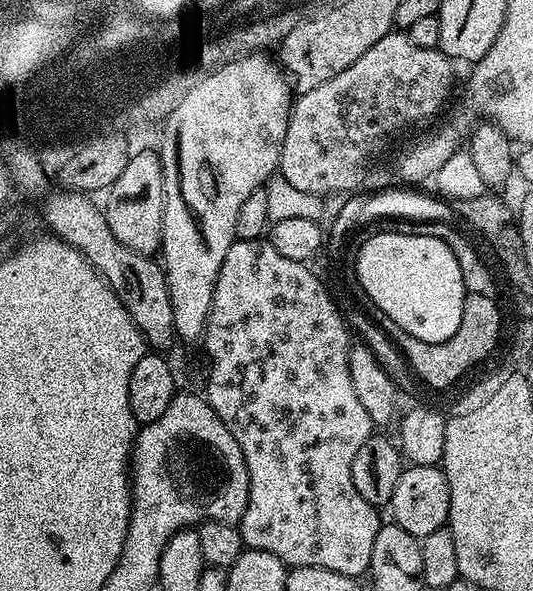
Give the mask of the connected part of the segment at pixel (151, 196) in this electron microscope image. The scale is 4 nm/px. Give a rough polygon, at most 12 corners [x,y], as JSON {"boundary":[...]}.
{"boundary":[[130,154],[103,203],[127,249],[161,249],[161,156]]}

